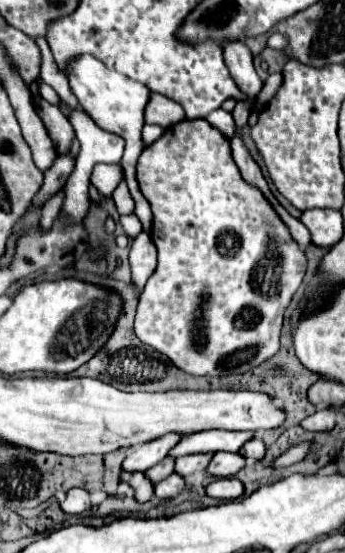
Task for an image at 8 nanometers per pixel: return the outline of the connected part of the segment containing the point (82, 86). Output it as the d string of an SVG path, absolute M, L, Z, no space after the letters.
M78 54L68 62L68 82L70 82L72 94L78 98L78 104L88 112L88 116L96 122L96 126L100 126L102 130L114 132L114 134L118 134L126 140L126 150L124 150L124 156L120 160L120 166L124 170L130 194L136 202L134 212L142 220L144 232L150 232L152 210L148 206L148 200L140 194L140 188L138 188L138 182L136 182L136 160L138 160L138 156L144 148L140 132L142 132L142 126L144 126L144 106L148 102L150 90L144 84L108 68L94 54Z

